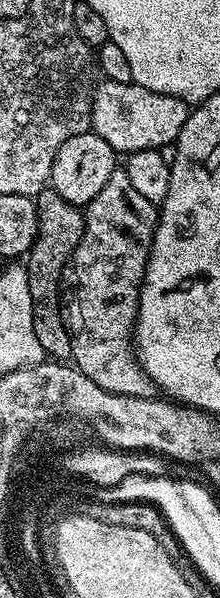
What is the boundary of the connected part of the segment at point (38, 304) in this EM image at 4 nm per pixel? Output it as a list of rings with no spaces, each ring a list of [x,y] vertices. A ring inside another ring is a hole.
[[[47,189],[37,196],[38,236],[24,256],[24,266],[28,273],[28,293],[32,293],[32,330],[36,333],[36,341],[40,341],[43,356],[51,360],[66,361],[70,359],[72,341],[68,337],[68,329],[62,324],[62,270],[76,249],[80,237],[84,233],[84,215],[77,207],[73,207],[60,193]]]

